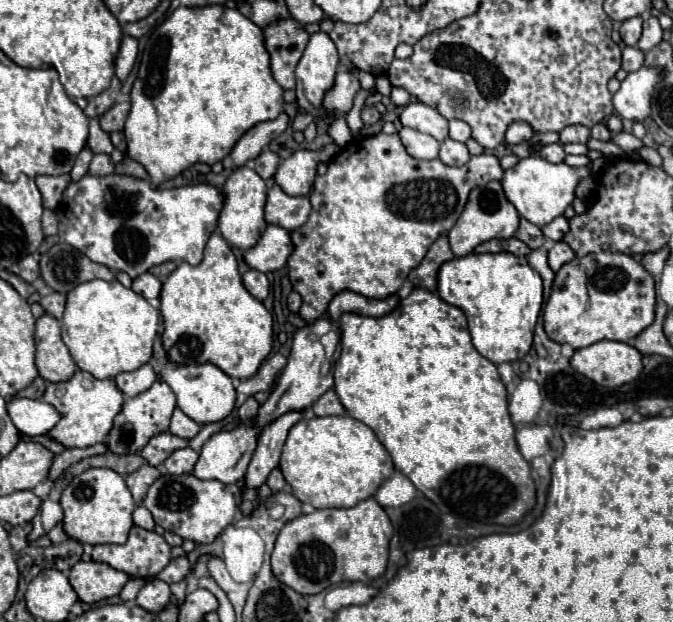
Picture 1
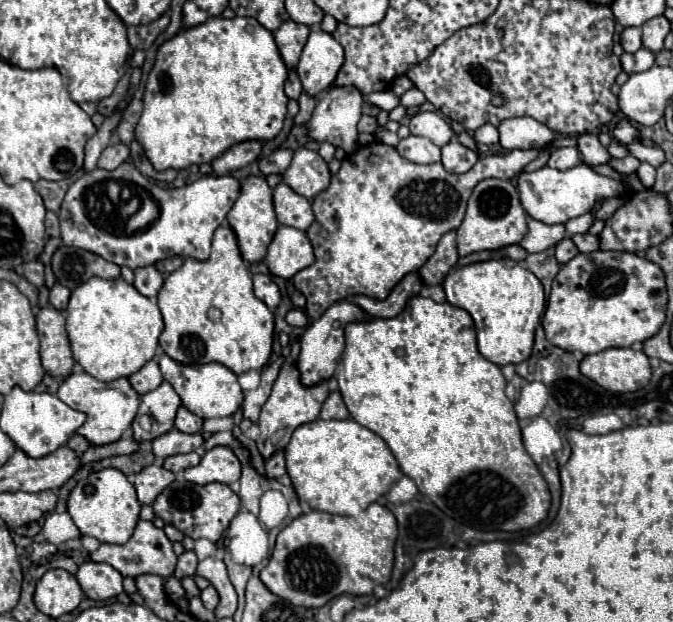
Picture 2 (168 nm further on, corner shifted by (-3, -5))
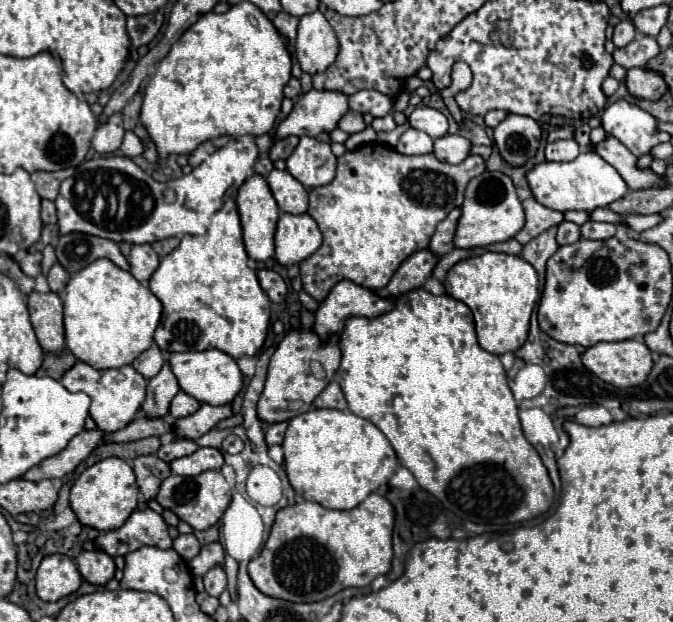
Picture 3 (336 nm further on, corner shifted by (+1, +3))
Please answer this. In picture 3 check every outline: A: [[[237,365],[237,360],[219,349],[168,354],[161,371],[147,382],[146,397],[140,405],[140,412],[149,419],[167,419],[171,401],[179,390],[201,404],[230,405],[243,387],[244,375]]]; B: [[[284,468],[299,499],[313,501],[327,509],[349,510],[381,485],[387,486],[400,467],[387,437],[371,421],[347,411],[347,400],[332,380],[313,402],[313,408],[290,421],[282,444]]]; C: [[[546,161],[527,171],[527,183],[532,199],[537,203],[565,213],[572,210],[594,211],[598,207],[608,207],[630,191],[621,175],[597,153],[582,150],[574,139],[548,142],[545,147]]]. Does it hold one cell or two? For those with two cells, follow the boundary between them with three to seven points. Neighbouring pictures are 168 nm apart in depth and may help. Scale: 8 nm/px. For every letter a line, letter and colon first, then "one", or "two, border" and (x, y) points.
A: two, border (166, 361), (173, 375), (180, 389)
B: two, border (313, 407), (336, 408), (346, 411)
C: two, border (582, 150), (571, 160), (546, 160)

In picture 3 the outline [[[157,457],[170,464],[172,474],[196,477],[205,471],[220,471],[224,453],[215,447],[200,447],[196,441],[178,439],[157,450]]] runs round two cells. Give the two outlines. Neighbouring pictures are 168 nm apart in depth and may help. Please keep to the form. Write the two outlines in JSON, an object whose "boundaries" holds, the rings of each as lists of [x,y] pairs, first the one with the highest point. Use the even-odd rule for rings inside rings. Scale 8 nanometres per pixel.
{"boundaries":[[[[178,439],[166,445],[160,446],[157,450],[157,457],[162,459],[164,463],[172,463],[173,460],[179,457],[186,457],[192,455],[199,448],[196,441],[190,441],[189,439]]],[[[200,447],[192,455],[179,457],[170,463],[172,474],[196,477],[205,471],[220,471],[225,465],[224,453],[215,447]]]]}

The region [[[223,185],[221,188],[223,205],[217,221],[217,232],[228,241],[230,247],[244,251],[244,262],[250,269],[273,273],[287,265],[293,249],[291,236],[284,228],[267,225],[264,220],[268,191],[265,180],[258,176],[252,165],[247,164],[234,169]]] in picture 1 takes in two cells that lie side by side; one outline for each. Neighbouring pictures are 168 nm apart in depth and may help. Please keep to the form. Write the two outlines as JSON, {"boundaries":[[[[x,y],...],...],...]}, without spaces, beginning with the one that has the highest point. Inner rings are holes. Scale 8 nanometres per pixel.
{"boundaries":[[[[247,164],[234,169],[223,185],[221,188],[223,205],[217,221],[217,232],[228,241],[230,247],[239,248],[241,251],[249,250],[258,242],[267,227],[267,222],[264,220],[268,191],[265,180],[258,176],[252,165]]],[[[267,225],[258,242],[244,251],[244,262],[250,269],[273,273],[287,265],[292,249],[293,244],[288,231],[280,226]]]]}

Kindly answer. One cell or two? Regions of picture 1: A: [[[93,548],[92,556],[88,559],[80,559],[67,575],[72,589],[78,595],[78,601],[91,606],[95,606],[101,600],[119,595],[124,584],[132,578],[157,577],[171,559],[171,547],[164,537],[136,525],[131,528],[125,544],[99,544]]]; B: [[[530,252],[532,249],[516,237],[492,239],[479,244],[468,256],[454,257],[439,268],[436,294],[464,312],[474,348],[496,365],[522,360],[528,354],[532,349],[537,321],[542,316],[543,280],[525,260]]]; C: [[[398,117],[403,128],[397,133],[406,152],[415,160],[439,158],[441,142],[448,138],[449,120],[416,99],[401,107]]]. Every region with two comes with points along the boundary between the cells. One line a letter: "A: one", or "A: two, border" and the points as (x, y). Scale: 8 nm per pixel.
A: two, border (90, 558), (107, 563), (111, 567), (123, 571), (131, 578)
B: two, border (473, 253), (507, 251), (524, 259)
C: two, border (403, 127), (407, 126), (424, 133), (429, 133), (440, 142)

